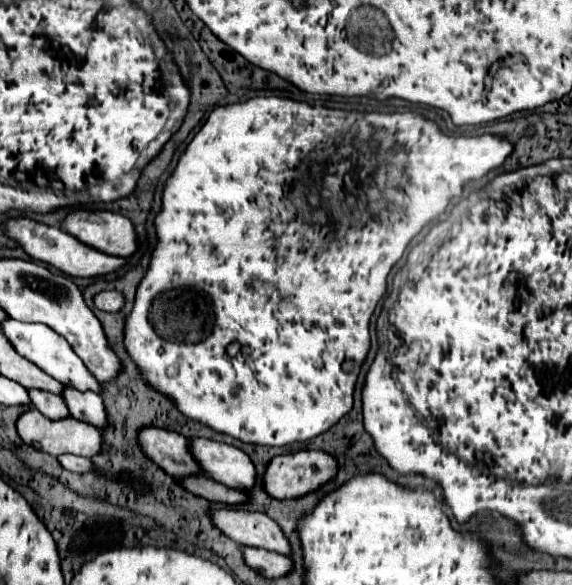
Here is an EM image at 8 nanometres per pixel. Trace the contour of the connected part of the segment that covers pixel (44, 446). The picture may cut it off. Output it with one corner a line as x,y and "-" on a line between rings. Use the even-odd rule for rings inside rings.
28,409
26,413
20,415
20,421
16,421
16,429
22,437
22,441
38,451
50,453
50,455
60,455
60,453
72,453
72,455
82,455
82,457
92,457
100,451
100,431
94,425
88,425
84,421
78,421
74,417
62,417
62,419
46,419
40,411

